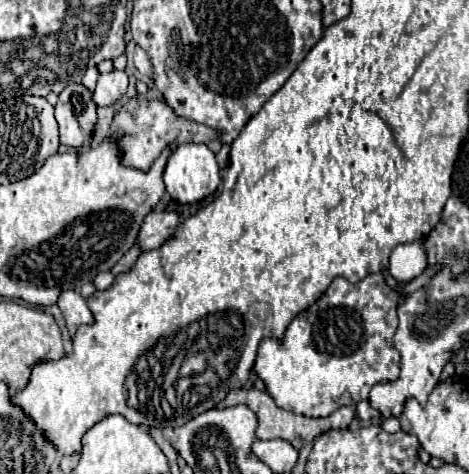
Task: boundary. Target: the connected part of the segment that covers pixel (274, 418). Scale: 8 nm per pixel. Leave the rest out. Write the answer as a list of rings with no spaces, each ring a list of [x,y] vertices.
[[[238,388],[228,392],[228,396],[216,404],[216,408],[228,408],[228,406],[236,406],[236,404],[246,404],[256,416],[258,416],[258,428],[256,428],[256,438],[260,440],[272,440],[272,438],[282,438],[288,440],[296,450],[300,450],[304,444],[312,442],[316,436],[320,436],[326,430],[332,428],[348,428],[350,422],[354,420],[354,406],[342,406],[338,408],[334,414],[326,416],[326,418],[308,418],[308,416],[298,416],[294,412],[282,410],[280,406],[276,406],[274,398],[268,392],[260,392],[256,388]]]

